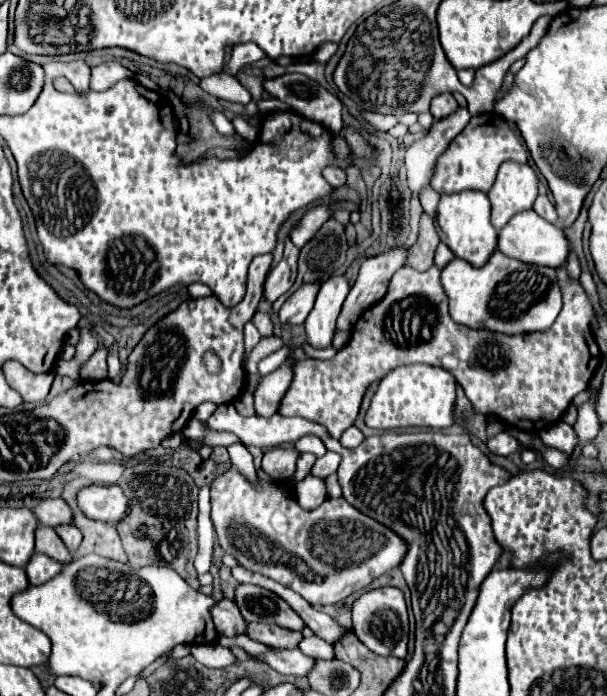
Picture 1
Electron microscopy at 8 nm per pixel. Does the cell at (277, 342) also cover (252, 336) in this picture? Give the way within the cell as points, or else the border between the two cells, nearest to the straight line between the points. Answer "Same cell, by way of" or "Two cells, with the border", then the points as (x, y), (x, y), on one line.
Two cells, with the border (247, 374), (248, 359), (250, 353), (255, 349), (255, 346), (257, 346), (257, 344), (261, 341), (262, 338)

